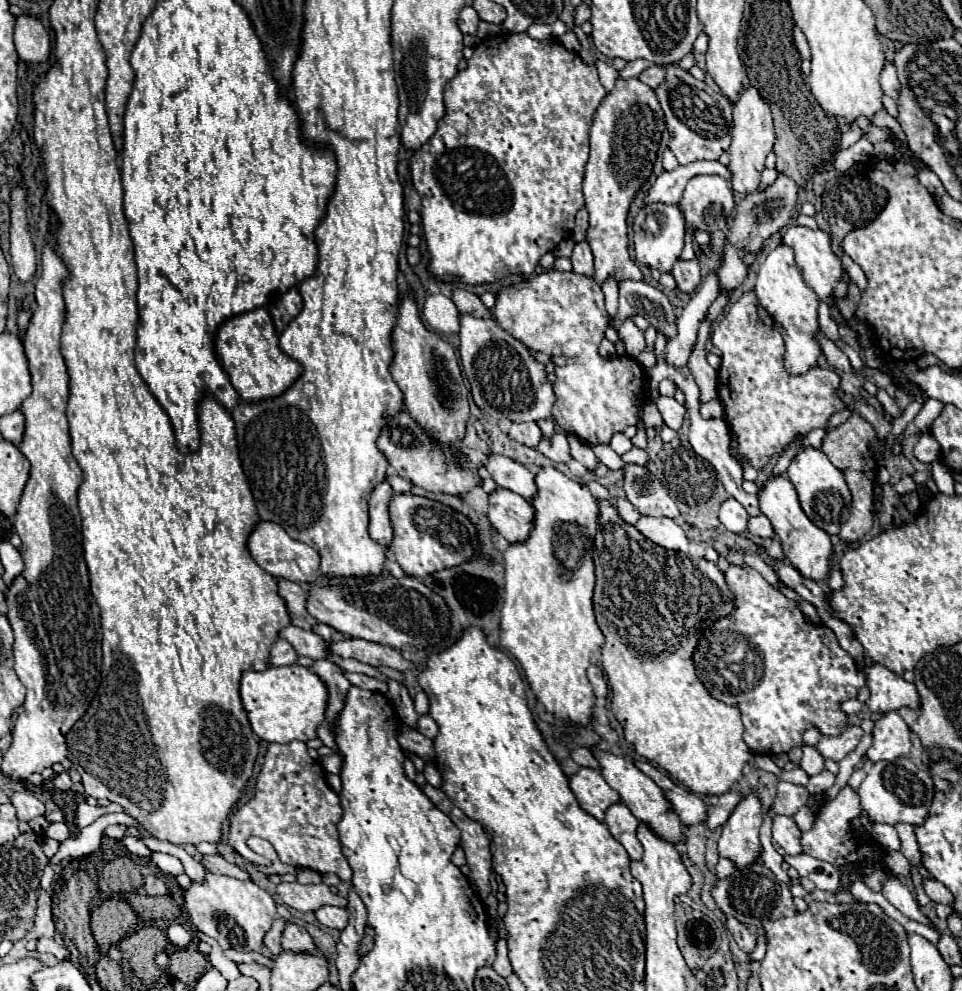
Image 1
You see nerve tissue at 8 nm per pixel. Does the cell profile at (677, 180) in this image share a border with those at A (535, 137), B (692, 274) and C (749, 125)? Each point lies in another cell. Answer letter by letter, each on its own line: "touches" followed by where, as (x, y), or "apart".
A: apart
B: apart
C: touches (731, 173)

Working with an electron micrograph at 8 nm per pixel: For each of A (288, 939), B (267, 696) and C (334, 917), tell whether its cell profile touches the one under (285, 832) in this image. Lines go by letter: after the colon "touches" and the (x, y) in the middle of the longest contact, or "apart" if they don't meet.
A: apart
B: touches (287, 742)
C: apart

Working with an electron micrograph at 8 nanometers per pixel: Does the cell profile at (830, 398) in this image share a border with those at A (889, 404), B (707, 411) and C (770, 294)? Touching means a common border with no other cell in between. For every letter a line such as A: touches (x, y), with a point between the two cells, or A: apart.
A: apart
B: touches (723, 405)
C: touches (781, 336)

